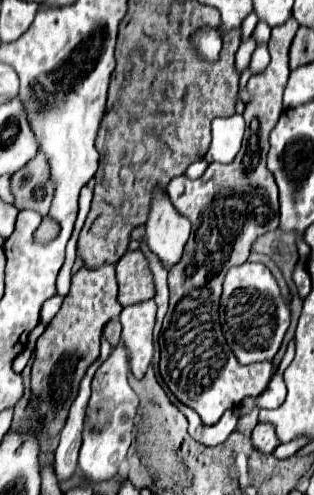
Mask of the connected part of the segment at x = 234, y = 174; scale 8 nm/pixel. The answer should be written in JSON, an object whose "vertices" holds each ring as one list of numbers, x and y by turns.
{"vertices":[[290,18,288,22,274,26,272,28,272,38,268,42,270,48,270,64,262,74,256,74,248,80,248,90,252,92,254,100,246,106,244,110,244,120,250,124,250,128,244,134,242,150,238,152,236,160,232,164,210,164,208,170,204,172,202,178,190,180,186,176,174,178,168,184,168,198,172,206,184,214,192,224,192,238,188,240,188,246,184,248,184,258,172,266,168,272,168,284,170,284,170,308,162,324,160,332,160,376,164,378,166,386,172,390,172,394,186,406,190,406,200,420,206,426,212,426,220,420,220,416,230,410,238,408,240,402,248,396,258,396,266,390,270,378,272,378,272,362,258,362,252,366,240,366,236,356,232,354,230,346,226,344,222,330,220,330,220,320,218,320,218,310,220,310,220,296,222,296,222,282,226,272,236,266,244,264,250,254,250,246,254,240,268,232,278,228,278,186,272,178,272,174,266,168,266,154,268,154,268,136,270,130,276,126,280,114,282,114,282,92,290,74,288,68,288,50,290,44,296,36,298,22]]}

